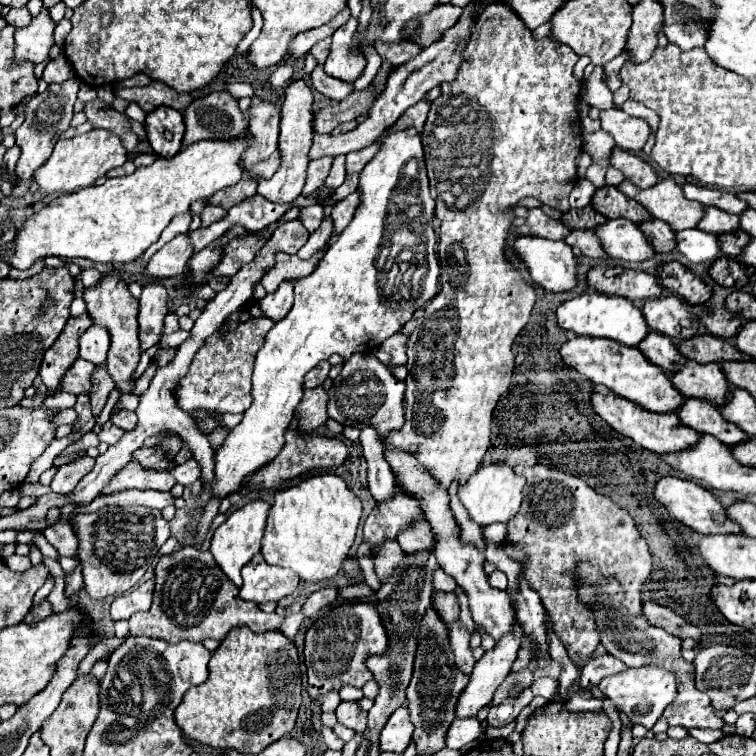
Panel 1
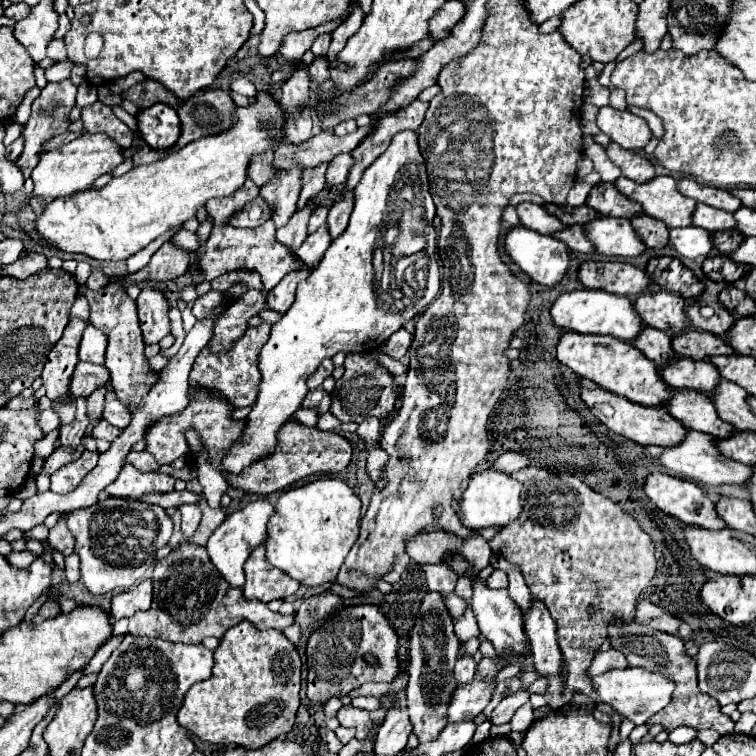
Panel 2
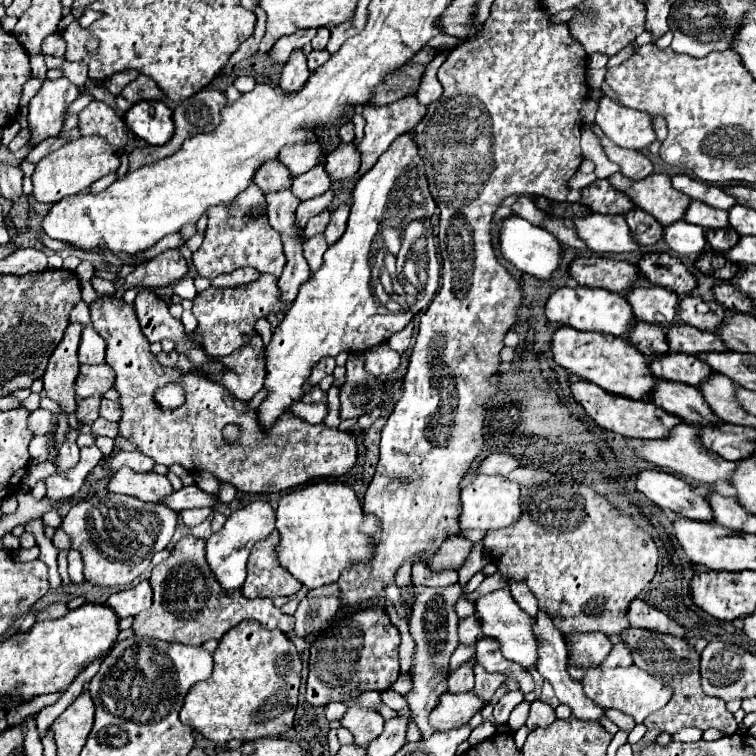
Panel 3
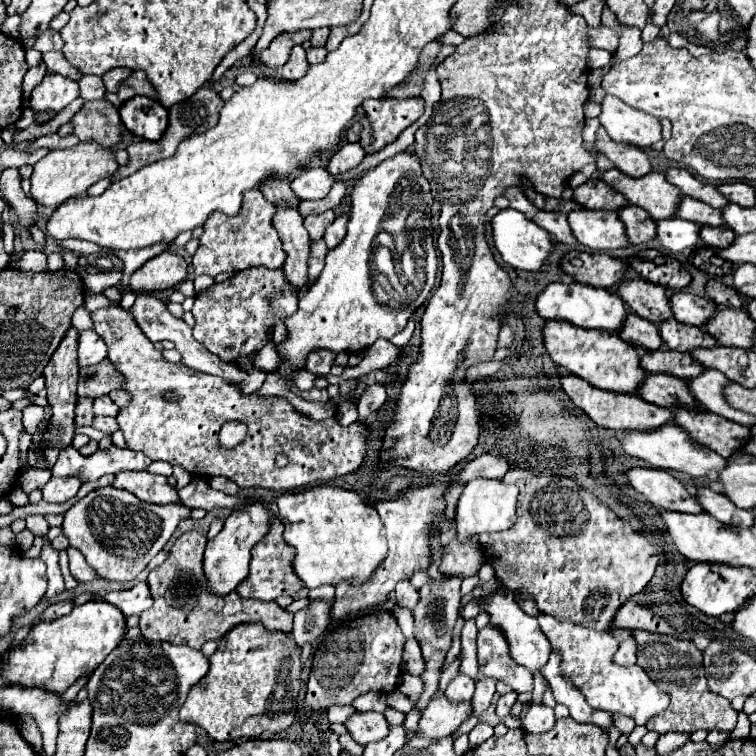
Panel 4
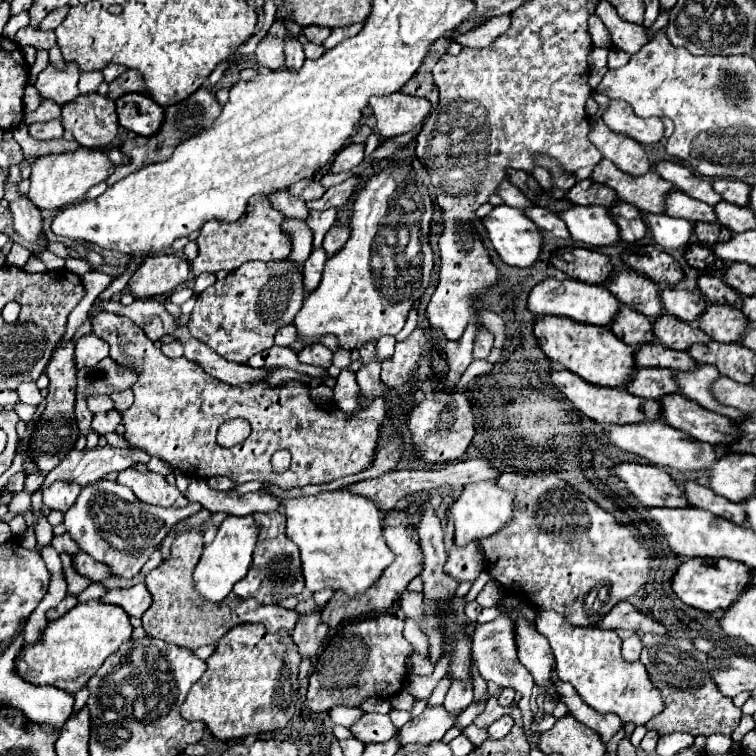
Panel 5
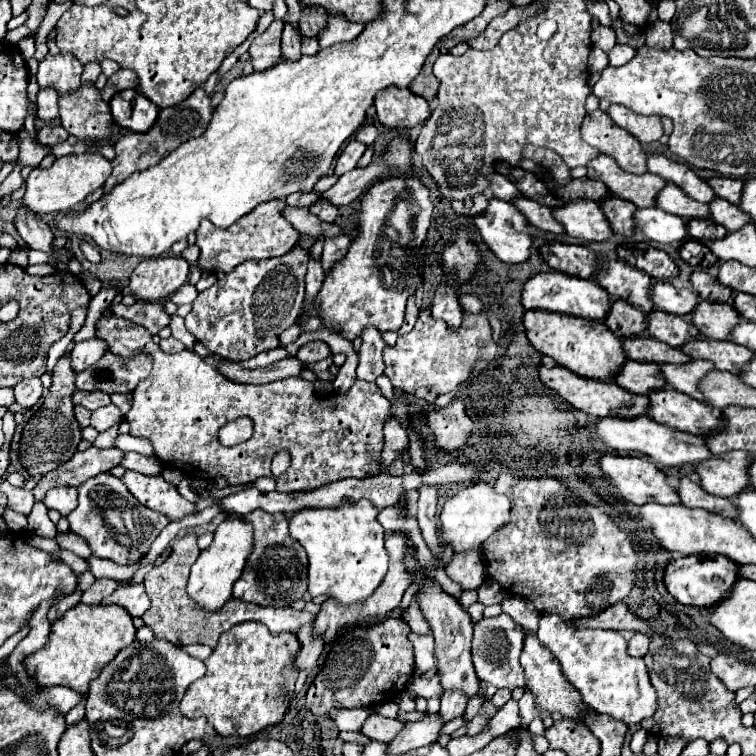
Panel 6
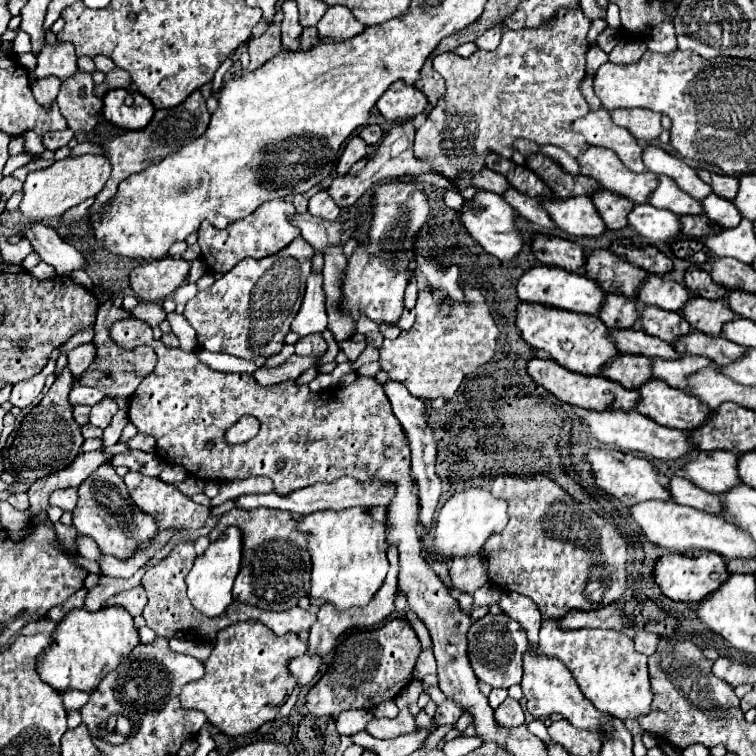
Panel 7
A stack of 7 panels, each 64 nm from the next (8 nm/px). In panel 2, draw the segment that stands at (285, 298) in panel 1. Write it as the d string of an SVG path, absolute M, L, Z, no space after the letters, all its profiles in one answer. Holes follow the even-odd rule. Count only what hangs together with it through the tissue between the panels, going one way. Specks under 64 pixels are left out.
M292 252L296 264L298 264L298 270L296 272L288 272L288 276L284 276L284 280L280 280L280 284L276 284L276 288L268 294L268 308L270 310L276 310L280 314L284 314L290 306L292 306L292 300L294 300L294 294L296 294L296 286L308 278L310 274L310 268L298 260L298 256Z

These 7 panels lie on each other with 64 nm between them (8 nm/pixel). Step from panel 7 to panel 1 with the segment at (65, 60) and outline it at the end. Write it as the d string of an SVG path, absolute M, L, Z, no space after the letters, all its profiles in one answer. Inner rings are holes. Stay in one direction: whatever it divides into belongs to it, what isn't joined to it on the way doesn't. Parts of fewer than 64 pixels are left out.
M70 78L62 84L50 84L46 92L34 96L26 108L26 120L24 124L16 130L16 144L20 146L22 154L20 160L16 164L16 176L20 176L20 180L31 180L34 170L44 164L54 148L54 144L58 142L60 134L64 130L68 130L70 120L72 120L72 108L76 102L76 94L78 94L78 80Z

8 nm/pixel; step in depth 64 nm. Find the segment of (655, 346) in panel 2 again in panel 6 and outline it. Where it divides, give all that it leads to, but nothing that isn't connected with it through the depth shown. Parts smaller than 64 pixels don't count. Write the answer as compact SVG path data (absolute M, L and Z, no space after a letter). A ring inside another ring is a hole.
M626 300L612 302L612 312L608 312L608 316L604 318L604 324L618 338L638 336L646 328L646 324L644 324L644 312L638 310L638 308L634 308L634 306L630 306Z

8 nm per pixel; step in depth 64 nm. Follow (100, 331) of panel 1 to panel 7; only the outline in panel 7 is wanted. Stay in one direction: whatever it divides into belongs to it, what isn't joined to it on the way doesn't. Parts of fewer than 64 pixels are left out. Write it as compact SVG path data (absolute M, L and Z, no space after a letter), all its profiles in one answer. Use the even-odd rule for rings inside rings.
M92 342L90 344L80 344L78 348L74 348L68 354L68 370L72 372L74 378L78 378L90 366L90 362L94 360L94 354L96 354L96 350L94 350Z

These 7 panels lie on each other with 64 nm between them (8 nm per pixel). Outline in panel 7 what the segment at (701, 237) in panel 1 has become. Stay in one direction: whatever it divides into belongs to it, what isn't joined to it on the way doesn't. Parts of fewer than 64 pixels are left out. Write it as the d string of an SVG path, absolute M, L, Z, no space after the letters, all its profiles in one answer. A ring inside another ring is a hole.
M636 204L628 214L628 224L650 240L672 240L680 234L680 218L652 204Z

